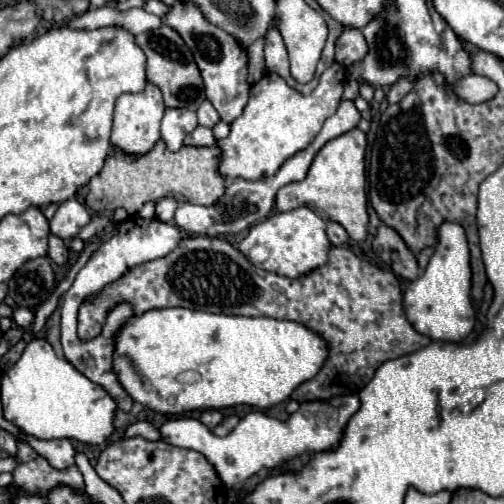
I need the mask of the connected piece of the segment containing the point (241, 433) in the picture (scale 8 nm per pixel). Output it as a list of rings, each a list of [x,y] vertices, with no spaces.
[[[340,396],[328,402],[304,402],[300,408],[302,410],[290,414],[286,422],[270,418],[262,412],[250,412],[238,422],[238,426],[226,438],[214,436],[196,418],[170,418],[168,422],[162,424],[160,434],[162,440],[172,446],[192,448],[196,452],[202,452],[208,458],[208,462],[214,466],[226,488],[232,488],[254,476],[262,466],[274,468],[302,452],[320,452],[334,448],[336,442],[340,442],[340,434],[348,418],[360,408],[360,400],[356,396],[352,398]]]

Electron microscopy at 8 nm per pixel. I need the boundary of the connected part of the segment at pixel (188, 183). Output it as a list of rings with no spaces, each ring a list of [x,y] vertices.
[[[164,140],[144,156],[126,156],[120,150],[112,150],[100,174],[90,180],[90,194],[86,198],[88,208],[100,214],[112,214],[114,208],[124,208],[130,216],[136,216],[146,202],[156,202],[160,198],[174,198],[178,202],[192,202],[200,206],[216,204],[226,192],[226,180],[218,174],[222,150],[212,148],[192,148],[182,146],[178,152],[170,152]]]

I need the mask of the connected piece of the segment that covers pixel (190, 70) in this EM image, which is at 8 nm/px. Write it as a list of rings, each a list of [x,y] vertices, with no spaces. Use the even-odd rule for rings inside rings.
[[[160,26],[156,30],[138,34],[136,42],[148,58],[148,64],[146,64],[148,82],[152,82],[160,88],[160,92],[164,96],[164,104],[168,108],[188,108],[192,112],[198,110],[200,104],[206,100],[204,82],[202,82],[196,62],[194,62],[194,56],[190,52],[190,48],[184,44],[184,40],[180,38],[180,34],[170,26]]]

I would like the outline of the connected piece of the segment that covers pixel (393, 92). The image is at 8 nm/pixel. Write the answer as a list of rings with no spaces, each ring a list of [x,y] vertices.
[[[402,78],[400,82],[396,82],[396,84],[388,90],[388,96],[386,96],[388,104],[396,104],[396,102],[400,102],[410,90],[412,90],[412,82],[408,82],[408,80]]]

